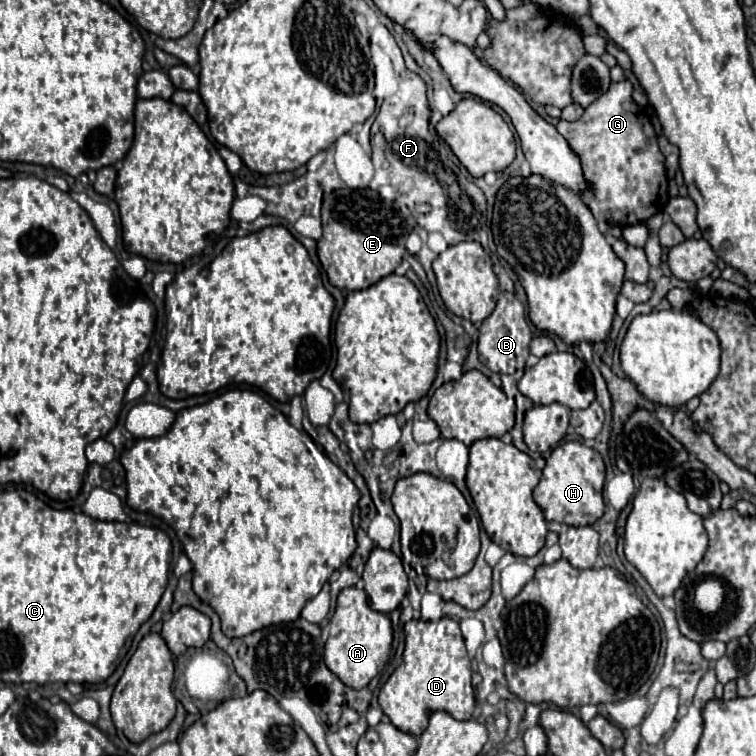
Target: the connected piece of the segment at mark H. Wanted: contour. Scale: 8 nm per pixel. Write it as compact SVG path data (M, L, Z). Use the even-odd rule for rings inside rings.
M566 441L558 445L546 459L540 483L534 489L534 501L542 509L546 521L558 521L566 525L592 525L604 515L602 485L606 467L602 455L580 441Z

